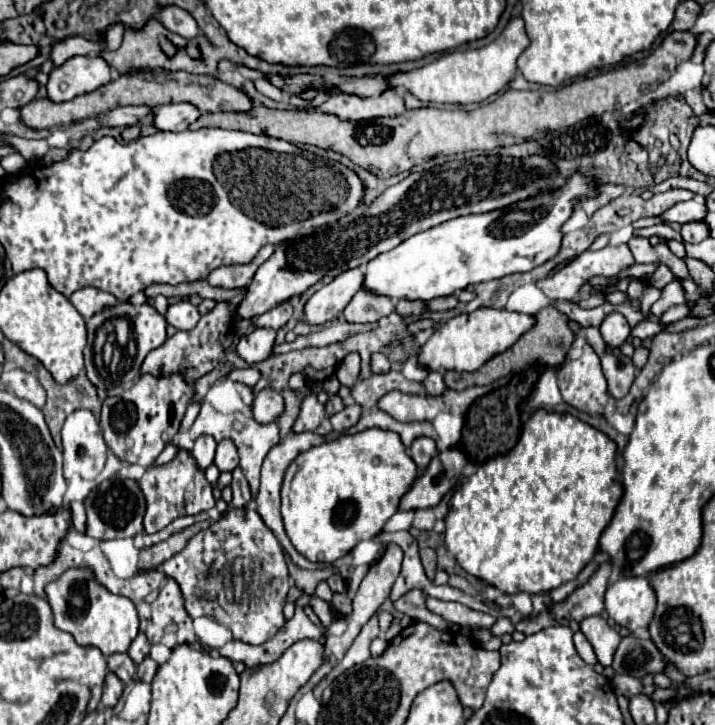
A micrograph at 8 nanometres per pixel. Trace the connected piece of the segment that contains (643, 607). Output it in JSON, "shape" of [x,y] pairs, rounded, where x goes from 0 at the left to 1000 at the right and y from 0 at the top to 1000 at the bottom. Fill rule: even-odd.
{"shape":[[[870,796],[848,815],[848,843],[881,873],[906,868],[917,843],[917,821],[906,796]]]}

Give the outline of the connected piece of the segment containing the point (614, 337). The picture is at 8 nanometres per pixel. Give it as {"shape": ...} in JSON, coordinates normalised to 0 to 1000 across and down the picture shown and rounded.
{"shape":[[[853,432],[845,440],[845,446],[839,448],[839,459],[842,459],[845,470],[856,481],[862,481],[881,465],[881,448],[878,448],[878,443],[867,432]]]}

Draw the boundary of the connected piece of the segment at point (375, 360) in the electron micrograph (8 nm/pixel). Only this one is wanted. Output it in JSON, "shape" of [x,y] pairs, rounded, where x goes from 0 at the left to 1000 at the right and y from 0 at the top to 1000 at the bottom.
{"shape":[[[523,487],[520,490],[520,512],[523,514],[543,514],[543,512],[548,512],[548,501],[543,498],[543,492],[540,490],[534,490],[534,487]]]}

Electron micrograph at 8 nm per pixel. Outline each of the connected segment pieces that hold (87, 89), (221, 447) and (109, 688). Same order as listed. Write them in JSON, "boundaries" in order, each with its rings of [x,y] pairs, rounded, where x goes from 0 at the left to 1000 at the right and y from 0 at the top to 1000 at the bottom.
{"boundaries":[[[[101,79],[87,92],[73,95],[67,109],[67,137],[90,142],[134,126],[154,114],[154,109],[154,92],[143,79]]],[[[313,606],[313,608],[305,611],[299,641],[305,644],[308,652],[313,652],[313,650],[324,652],[333,644],[333,622],[330,622],[327,611],[322,611],[319,606]]],[[[151,928],[148,931],[148,939],[145,939],[145,956],[143,956],[143,972],[145,975],[159,975],[171,959],[171,950],[173,950],[173,942],[159,931],[159,928]]]]}

